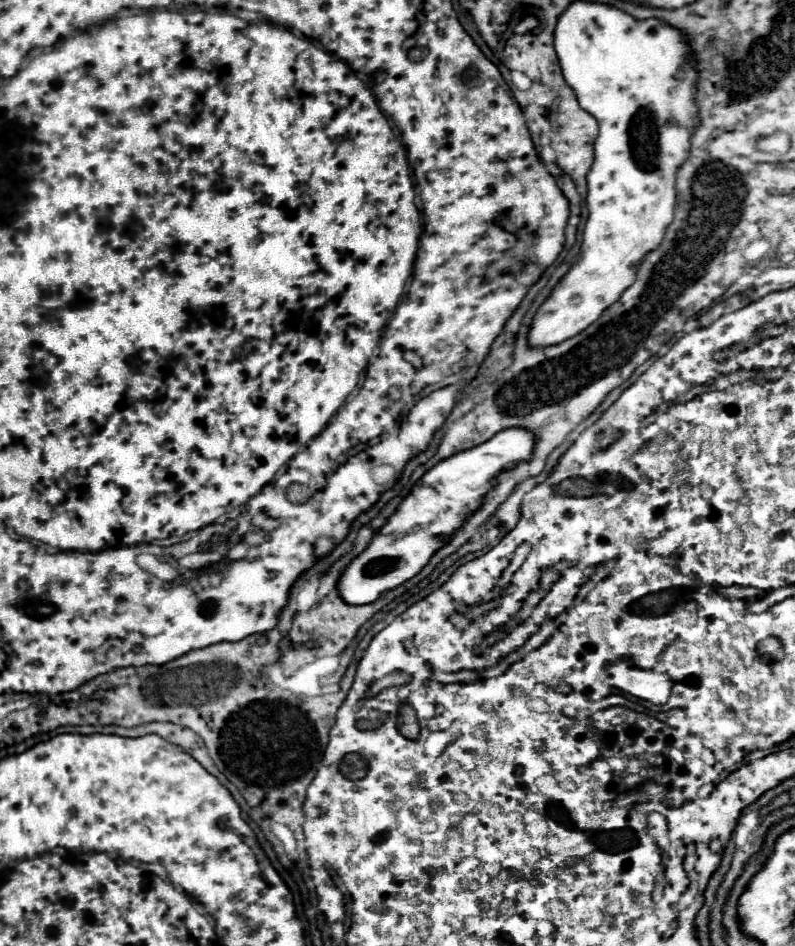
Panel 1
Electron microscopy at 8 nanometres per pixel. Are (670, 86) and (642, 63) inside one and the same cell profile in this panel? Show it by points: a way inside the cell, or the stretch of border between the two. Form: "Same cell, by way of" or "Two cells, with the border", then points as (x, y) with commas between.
Same cell, by way of (655, 78)

